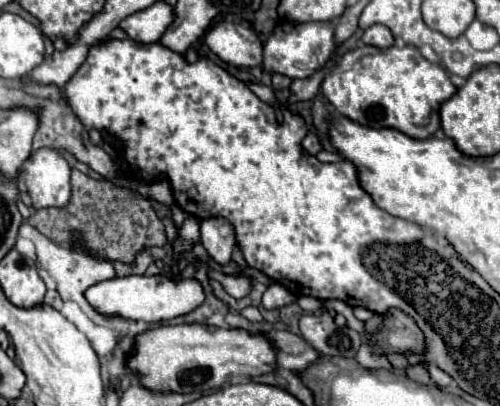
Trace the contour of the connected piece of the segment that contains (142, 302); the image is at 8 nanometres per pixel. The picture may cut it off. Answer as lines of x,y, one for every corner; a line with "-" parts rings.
126,276
126,278
112,278
100,284
94,284
86,290
88,302
102,314
116,314
130,320
144,320
144,322
166,322
178,316
186,316
206,300
204,288
194,278
174,280
170,276

